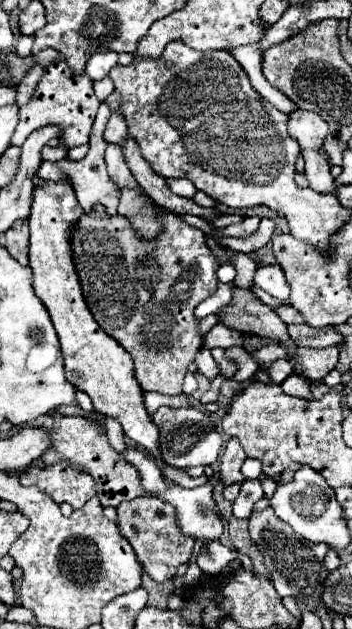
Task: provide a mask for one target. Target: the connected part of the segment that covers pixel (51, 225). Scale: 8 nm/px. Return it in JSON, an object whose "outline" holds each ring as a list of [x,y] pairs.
{"outline":[[[48,181],[42,187],[36,187],[34,191],[34,203],[30,213],[30,267],[34,273],[34,291],[40,297],[40,301],[46,305],[54,329],[60,337],[62,355],[64,355],[64,371],[66,379],[80,391],[88,393],[94,411],[110,415],[120,421],[126,437],[136,441],[140,447],[144,447],[158,463],[162,463],[162,473],[168,481],[180,485],[180,487],[198,487],[208,481],[206,475],[202,477],[190,477],[184,469],[174,469],[164,463],[160,453],[160,429],[154,425],[152,417],[146,411],[144,405],[144,391],[138,387],[138,381],[134,379],[134,365],[124,347],[120,347],[110,335],[106,335],[98,323],[94,321],[92,313],[88,311],[88,305],[82,297],[82,289],[78,283],[78,275],[74,271],[72,255],[70,255],[70,231],[74,223],[82,215],[82,207],[78,207],[78,201],[74,199],[74,191],[70,191],[70,183],[60,181]]]}

